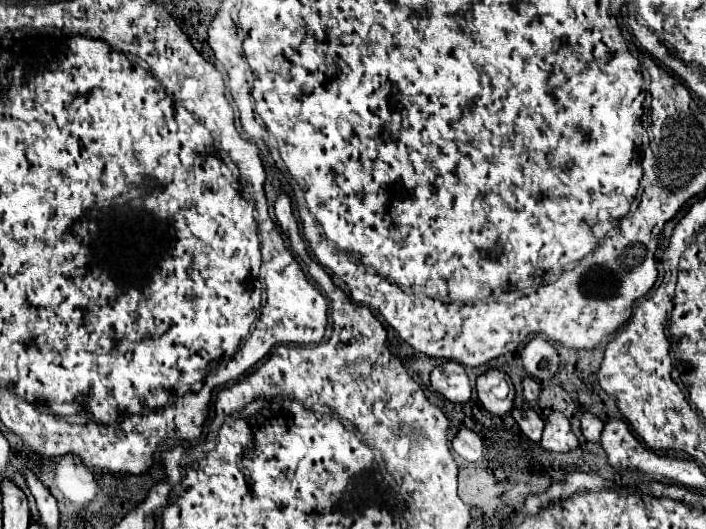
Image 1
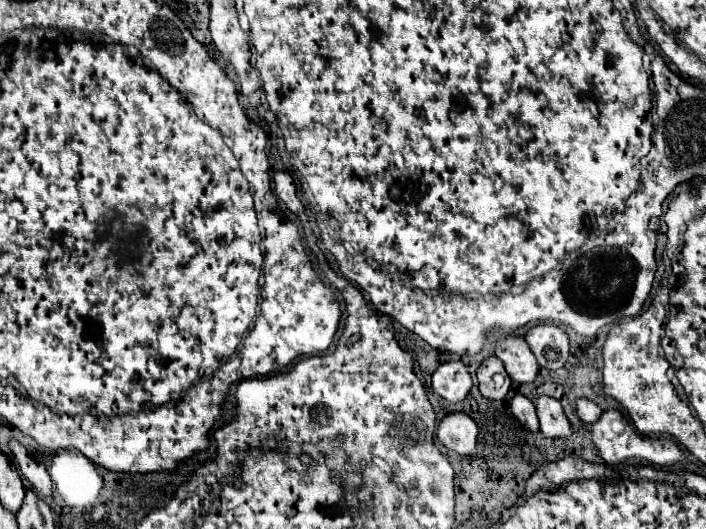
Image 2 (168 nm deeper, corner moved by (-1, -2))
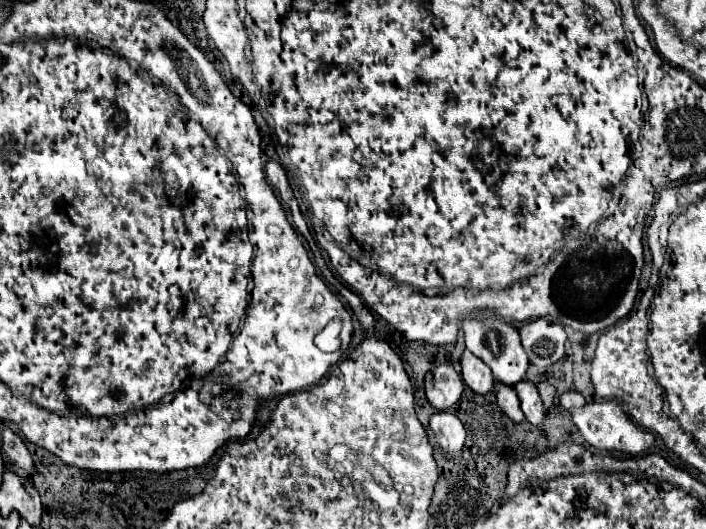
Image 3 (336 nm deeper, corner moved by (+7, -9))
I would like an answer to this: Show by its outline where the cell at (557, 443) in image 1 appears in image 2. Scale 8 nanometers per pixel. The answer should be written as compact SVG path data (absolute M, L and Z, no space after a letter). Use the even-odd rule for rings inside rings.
M541 396L535 402L535 406L537 406L537 416L539 416L543 436L547 436L547 438L569 438L573 434L573 428L569 424L567 416L563 414L559 400L549 398L549 396Z

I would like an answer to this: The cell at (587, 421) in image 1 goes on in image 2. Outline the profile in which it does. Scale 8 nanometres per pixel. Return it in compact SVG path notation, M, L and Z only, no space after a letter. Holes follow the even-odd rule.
M577 400L577 416L579 416L581 422L585 422L585 424L591 426L601 416L601 412L603 410L597 404L593 404L589 400Z

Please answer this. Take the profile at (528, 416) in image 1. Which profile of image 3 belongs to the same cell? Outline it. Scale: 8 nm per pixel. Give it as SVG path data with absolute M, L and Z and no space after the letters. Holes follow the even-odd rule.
M497 381L493 393L495 393L495 397L497 397L499 409L501 409L507 417L511 417L513 421L523 421L523 419L525 419L521 407L519 407L519 399L517 399L517 395L515 395L515 389L513 389L511 385L505 385L505 383Z

